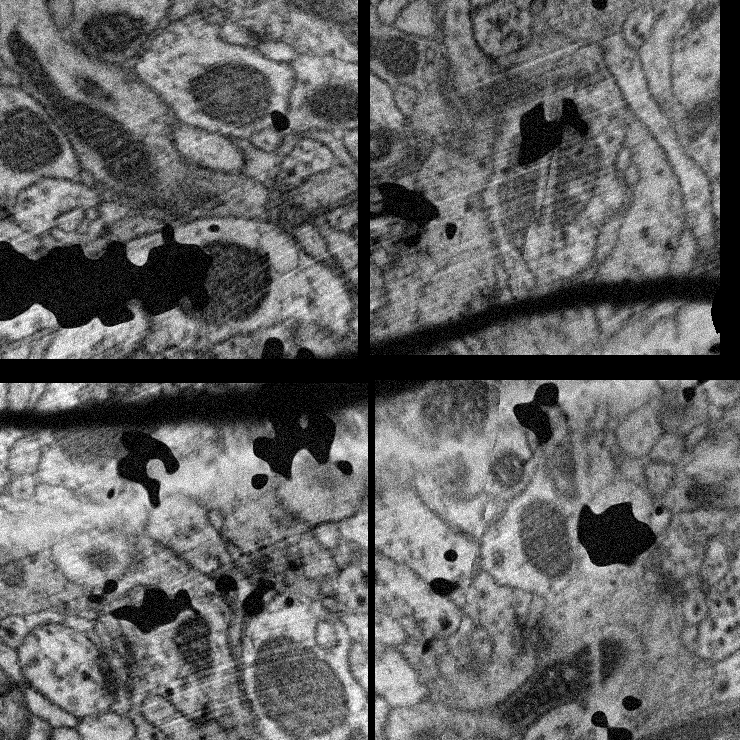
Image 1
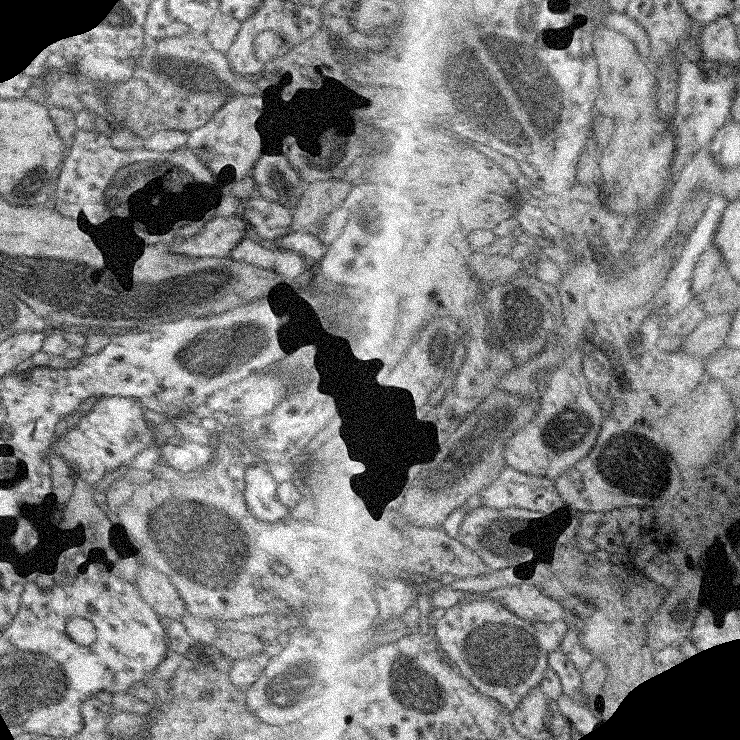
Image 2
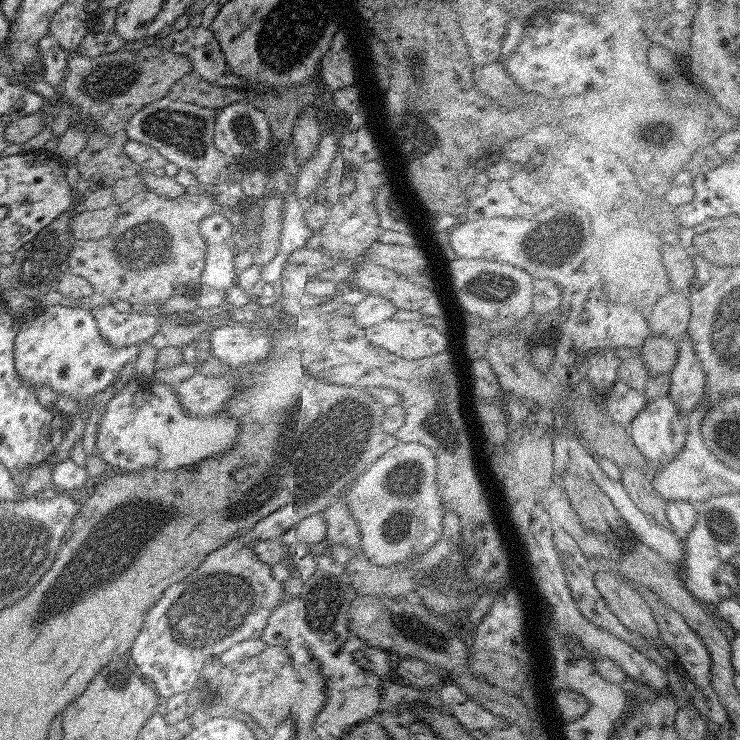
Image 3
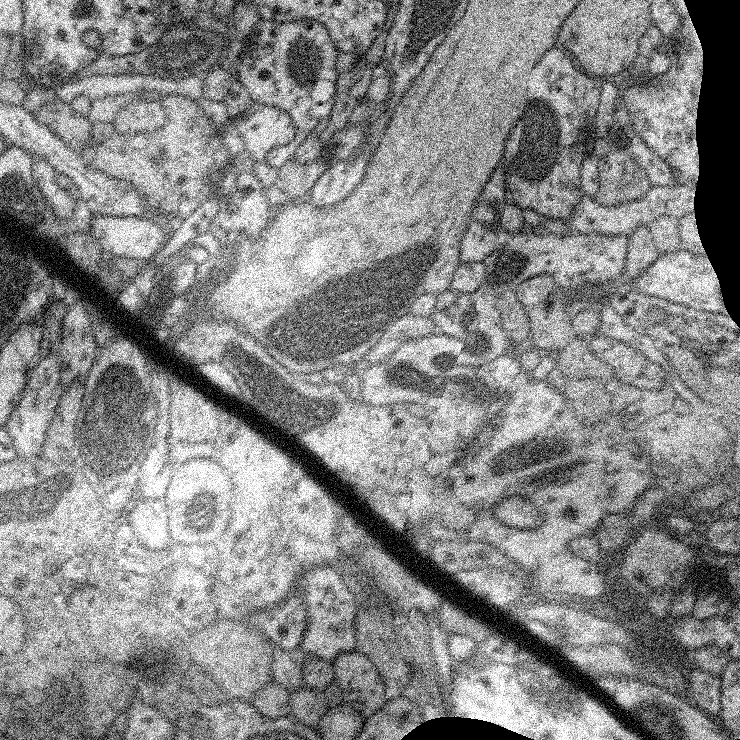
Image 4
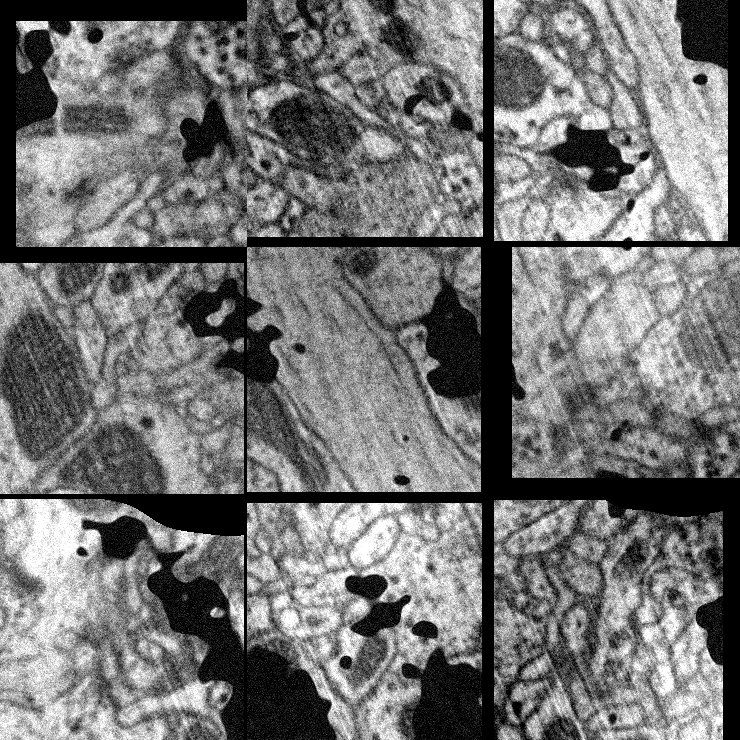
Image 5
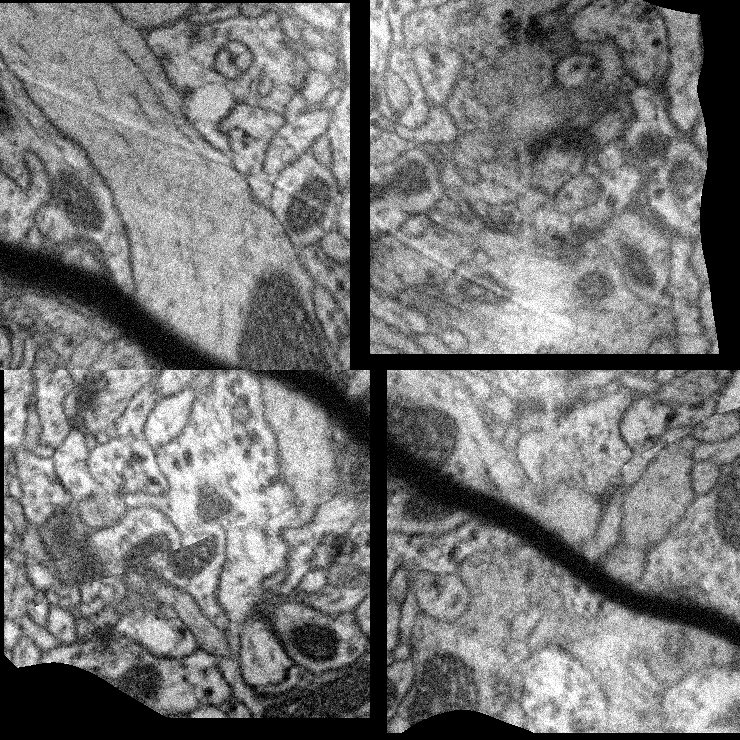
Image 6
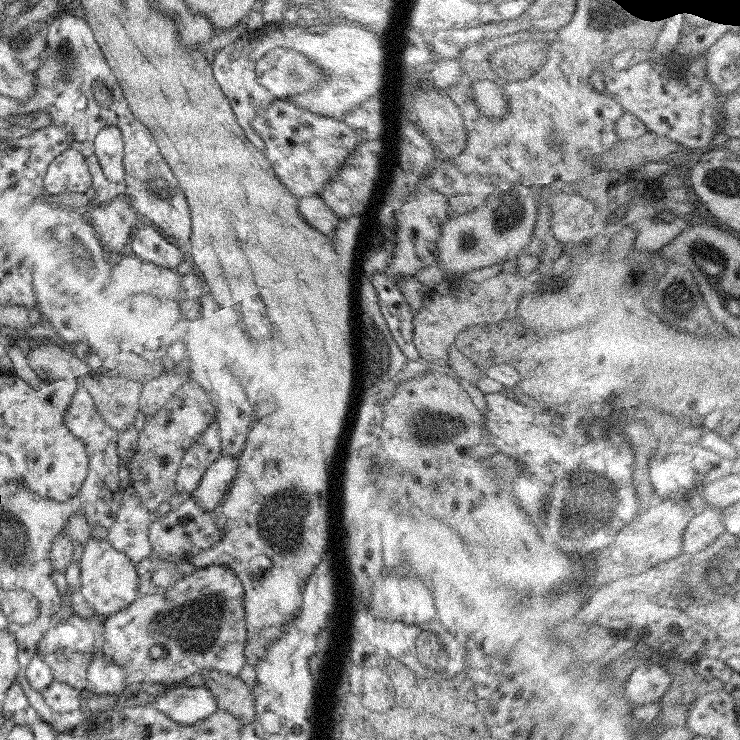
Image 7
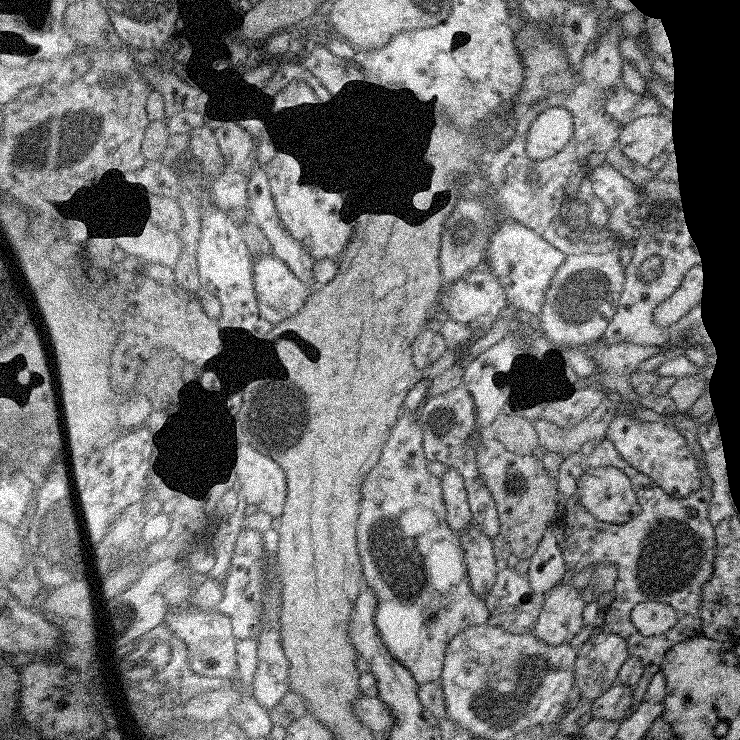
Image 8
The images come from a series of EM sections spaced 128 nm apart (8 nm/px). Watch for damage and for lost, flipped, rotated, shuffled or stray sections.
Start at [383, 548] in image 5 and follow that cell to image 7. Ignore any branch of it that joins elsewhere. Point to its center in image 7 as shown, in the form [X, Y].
[220, 474]

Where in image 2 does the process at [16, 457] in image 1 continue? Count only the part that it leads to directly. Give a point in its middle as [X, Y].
[157, 592]

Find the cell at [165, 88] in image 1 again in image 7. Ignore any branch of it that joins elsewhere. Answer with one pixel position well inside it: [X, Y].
[233, 69]

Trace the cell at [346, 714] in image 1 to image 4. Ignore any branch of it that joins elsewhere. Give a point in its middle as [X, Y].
[0, 388]

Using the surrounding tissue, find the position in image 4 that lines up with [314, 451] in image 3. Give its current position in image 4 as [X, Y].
[341, 303]

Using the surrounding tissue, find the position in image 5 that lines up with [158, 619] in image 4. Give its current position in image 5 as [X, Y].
[544, 393]

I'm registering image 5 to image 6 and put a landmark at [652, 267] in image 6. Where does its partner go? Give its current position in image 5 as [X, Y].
[193, 96]

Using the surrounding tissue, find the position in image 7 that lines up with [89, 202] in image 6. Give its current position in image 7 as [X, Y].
[146, 179]

